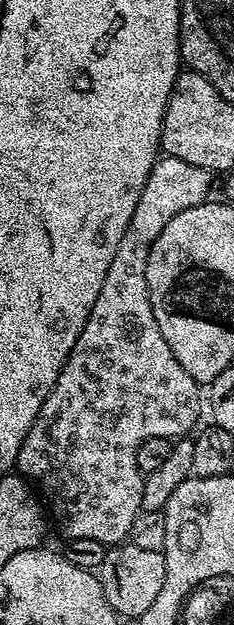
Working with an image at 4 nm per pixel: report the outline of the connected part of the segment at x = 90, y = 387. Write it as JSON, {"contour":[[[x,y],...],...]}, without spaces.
{"contour":[[[162,155],[154,162],[152,171],[148,175],[148,183],[144,183],[144,191],[140,191],[140,199],[136,202],[136,211],[132,211],[132,219],[128,219],[128,228],[124,231],[124,236],[120,238],[120,244],[116,246],[116,255],[112,255],[112,264],[108,266],[108,275],[104,275],[104,287],[100,287],[100,295],[96,295],[96,303],[88,315],[88,323],[84,323],[84,331],[80,331],[80,339],[76,339],[76,347],[72,347],[48,399],[44,399],[44,403],[20,447],[17,472],[25,477],[40,494],[53,524],[54,521],[58,524],[59,531],[64,535],[63,538],[96,539],[96,543],[107,547],[123,544],[129,538],[132,519],[136,519],[136,515],[143,510],[144,475],[139,471],[136,463],[136,451],[140,447],[140,443],[153,437],[185,438],[189,434],[186,432],[198,421],[199,382],[194,381],[192,375],[188,375],[188,371],[184,371],[184,367],[180,367],[176,355],[172,355],[172,347],[168,347],[168,343],[164,343],[164,335],[160,335],[160,327],[156,327],[156,315],[152,315],[146,272],[148,271],[148,251],[152,251],[152,243],[156,243],[160,231],[164,231],[164,227],[168,227],[168,223],[172,223],[172,219],[176,219],[176,215],[180,215],[180,211],[188,211],[188,207],[203,205],[206,201],[211,200],[210,188],[213,187],[214,181],[216,181],[215,174],[209,173],[204,167],[195,167],[192,163],[184,163],[184,159]]]}

